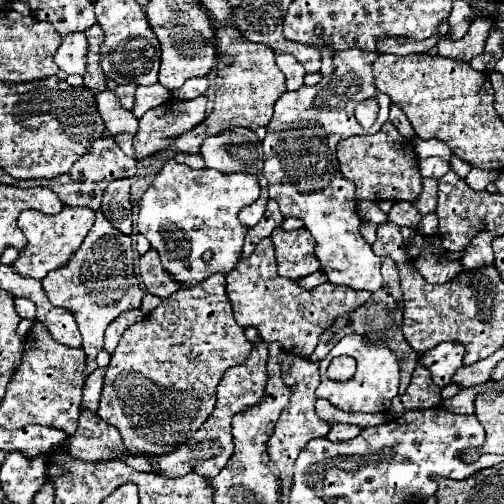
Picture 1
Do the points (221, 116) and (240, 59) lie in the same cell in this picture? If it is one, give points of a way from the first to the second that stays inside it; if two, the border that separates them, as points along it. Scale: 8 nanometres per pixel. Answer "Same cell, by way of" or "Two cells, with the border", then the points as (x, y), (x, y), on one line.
Same cell, by way of (231, 87)

